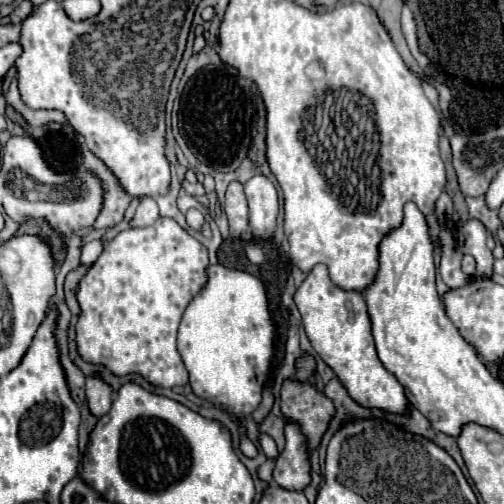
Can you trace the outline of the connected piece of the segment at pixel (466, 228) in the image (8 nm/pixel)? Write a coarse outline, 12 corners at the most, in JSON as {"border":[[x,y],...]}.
{"border":[[468,219],[458,231],[458,247],[476,259],[474,277],[492,275],[488,229]]}

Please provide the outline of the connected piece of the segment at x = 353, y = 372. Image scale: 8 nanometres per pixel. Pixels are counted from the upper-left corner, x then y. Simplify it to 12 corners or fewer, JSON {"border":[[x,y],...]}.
{"border":[[316,265],[296,291],[314,351],[358,405],[410,415],[366,301]]}

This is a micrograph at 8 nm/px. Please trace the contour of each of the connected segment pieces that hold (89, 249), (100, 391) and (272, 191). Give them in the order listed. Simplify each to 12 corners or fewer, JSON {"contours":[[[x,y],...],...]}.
{"contours":[[[92,241],[82,247],[80,263],[92,265],[102,253],[104,243]],[[96,377],[86,379],[86,401],[94,417],[108,413],[112,387]],[[262,175],[244,185],[256,239],[272,239],[276,187]]]}

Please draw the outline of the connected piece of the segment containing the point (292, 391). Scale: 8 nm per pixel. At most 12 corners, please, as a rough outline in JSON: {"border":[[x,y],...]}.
{"border":[[286,379],[280,399],[288,423],[300,425],[308,451],[318,449],[336,413],[310,381]]}

